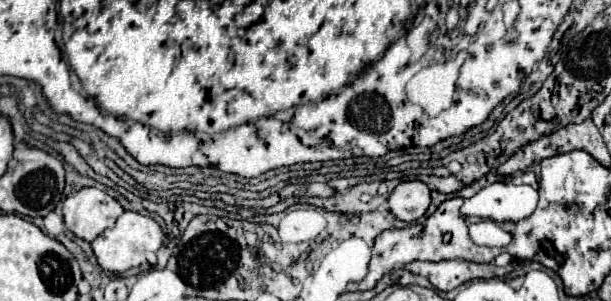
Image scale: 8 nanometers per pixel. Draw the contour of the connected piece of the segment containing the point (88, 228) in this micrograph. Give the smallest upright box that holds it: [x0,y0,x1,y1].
[63,188,125,242]

